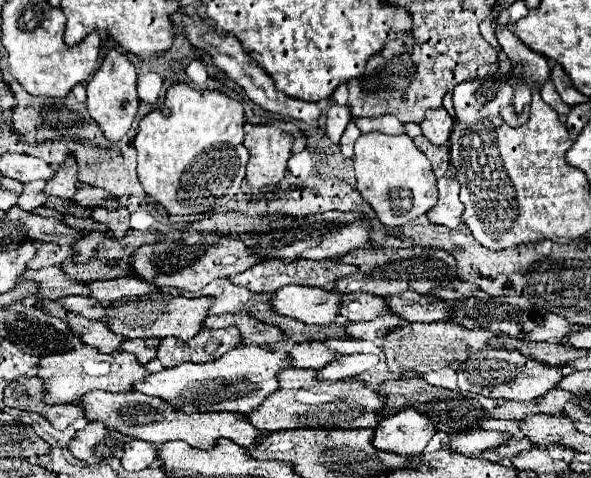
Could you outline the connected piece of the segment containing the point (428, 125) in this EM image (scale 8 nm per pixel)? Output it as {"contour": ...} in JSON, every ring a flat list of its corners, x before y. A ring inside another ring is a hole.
{"contour":[[443,107,441,109,429,109,423,123,421,123,423,135,431,143,447,143,451,127,453,127,453,119]]}

